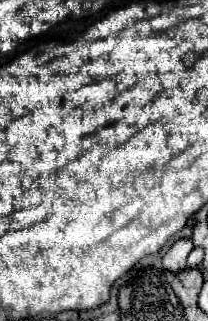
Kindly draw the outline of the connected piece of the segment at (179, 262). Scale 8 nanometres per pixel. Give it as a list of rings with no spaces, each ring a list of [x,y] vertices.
[[[178,239],[162,257],[162,267],[168,271],[182,271],[186,267],[186,257],[192,251],[192,241],[190,239]]]

